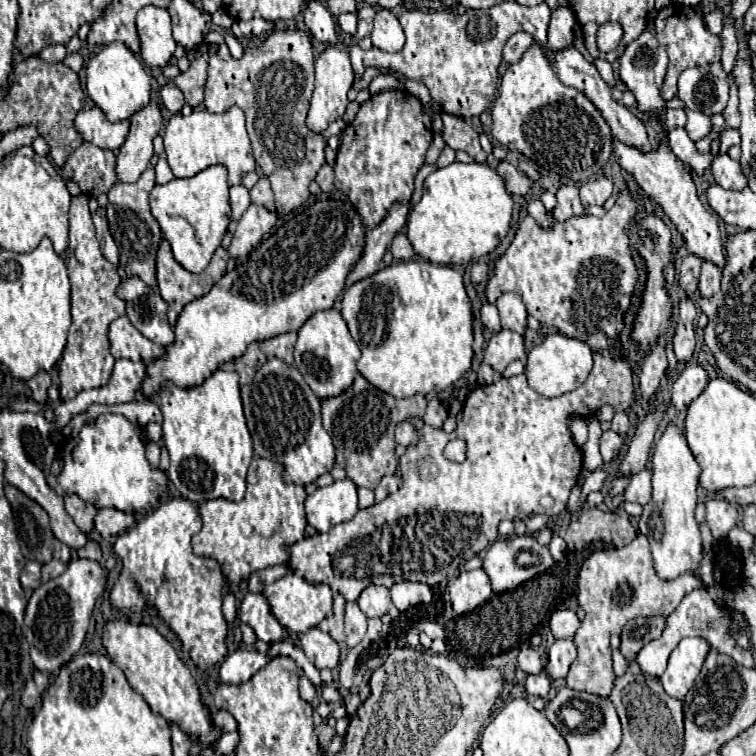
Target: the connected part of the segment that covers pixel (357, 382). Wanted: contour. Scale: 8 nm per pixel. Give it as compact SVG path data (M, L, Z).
M360 373L356 375L352 387L336 397L322 399L322 423L336 447L336 463L346 471L358 487L376 489L384 475L394 475L398 459L394 453L394 427L412 415L422 415L426 411L426 397L414 395L408 399L394 399L392 395L370 385Z

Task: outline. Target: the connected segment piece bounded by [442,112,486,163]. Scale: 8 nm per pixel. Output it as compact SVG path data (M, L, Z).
M443 112L442 121L442 137L448 147L454 151L466 151L470 157L474 157L474 161L486 163L486 153L480 147L479 134L468 120Z

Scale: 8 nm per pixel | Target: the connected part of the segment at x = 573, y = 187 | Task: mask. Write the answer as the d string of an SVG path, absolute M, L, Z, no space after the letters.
M576 183L560 185L560 189L556 193L556 199L558 199L558 205L552 211L552 215L558 221L566 221L568 217L574 217L574 215L586 215L584 213L584 205L580 203L580 195L578 195L578 185Z

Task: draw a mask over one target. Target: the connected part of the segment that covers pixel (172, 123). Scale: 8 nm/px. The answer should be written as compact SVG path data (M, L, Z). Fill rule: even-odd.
M232 107L220 115L208 113L204 109L194 109L194 113L188 117L180 113L172 115L164 125L164 147L174 177L194 177L202 169L220 163L228 167L228 183L238 185L244 173L252 171L256 165L246 133L244 113L238 107Z

